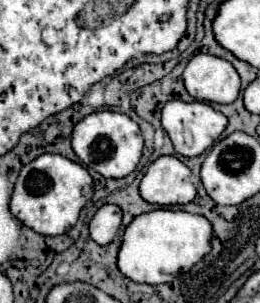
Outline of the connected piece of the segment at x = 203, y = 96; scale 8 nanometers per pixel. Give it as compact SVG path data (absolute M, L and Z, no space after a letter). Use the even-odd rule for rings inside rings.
M195 55L183 71L185 89L197 101L233 103L239 95L241 81L235 67L215 55Z

